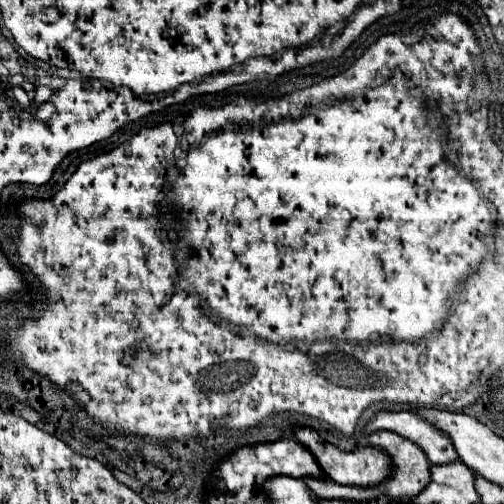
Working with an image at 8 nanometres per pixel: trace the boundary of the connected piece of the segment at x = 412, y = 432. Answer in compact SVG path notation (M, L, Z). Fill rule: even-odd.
M381 411L363 427L363 435L373 433L375 429L377 431L387 429L413 441L423 449L423 453L431 463L457 461L457 453L451 445L451 439L411 411L395 411L395 413Z

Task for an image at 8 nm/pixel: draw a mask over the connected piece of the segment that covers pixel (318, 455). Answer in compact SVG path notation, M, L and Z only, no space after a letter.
M295 427L295 439L299 443L303 443L303 447L307 447L311 451L311 455L319 463L321 471L325 473L325 477L333 479L335 483L369 487L369 485L377 485L379 481L383 481L385 477L389 477L389 471L391 471L389 455L383 453L381 449L377 449L377 447L359 447L355 451L341 451L335 445L323 441L319 437L319 433L315 429L309 429L309 427Z

